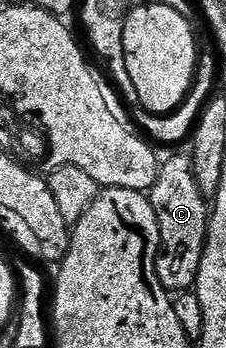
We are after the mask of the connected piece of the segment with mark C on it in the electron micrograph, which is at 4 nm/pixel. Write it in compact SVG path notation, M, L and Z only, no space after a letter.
M185 155L173 156L166 163L164 161L158 167L149 197L159 222L161 249L156 264L159 280L171 294L190 291L197 282L210 217L207 198L195 181L192 159Z

